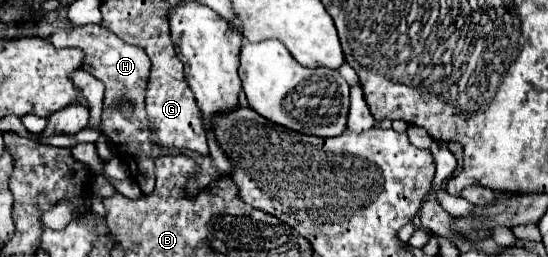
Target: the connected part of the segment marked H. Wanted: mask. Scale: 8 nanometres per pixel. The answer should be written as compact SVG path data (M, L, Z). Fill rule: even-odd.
M88 24L82 28L68 28L58 30L48 38L54 48L80 48L84 52L82 70L90 72L94 78L102 80L106 86L104 94L104 112L102 112L102 126L104 136L108 138L110 146L114 146L116 154L122 158L124 164L130 164L130 176L140 186L144 194L154 190L154 158L162 152L152 152L154 144L150 134L150 122L146 114L146 86L150 74L150 58L148 54L132 44L126 44L114 32L104 26ZM146 138L146 140L144 140Z

